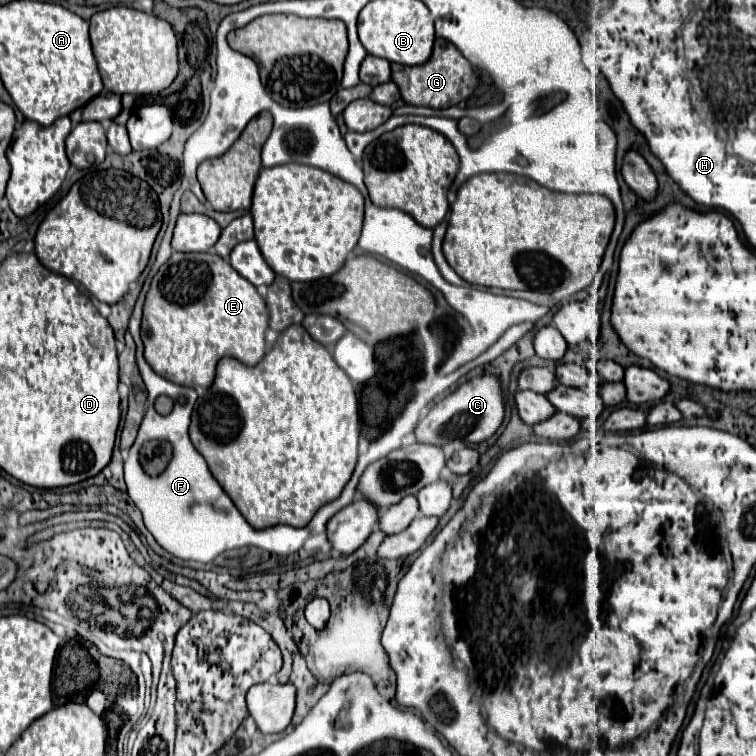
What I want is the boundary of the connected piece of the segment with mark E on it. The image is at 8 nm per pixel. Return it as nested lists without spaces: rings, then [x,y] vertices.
[[[174,253],[166,265],[154,275],[144,303],[142,341],[148,365],[168,381],[186,387],[210,387],[214,381],[216,363],[222,357],[236,357],[244,365],[256,365],[266,353],[268,329],[266,301],[256,287],[248,283],[228,261],[212,253]]]

